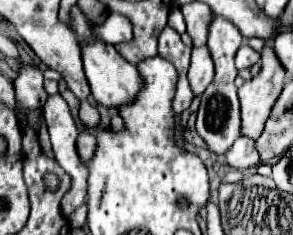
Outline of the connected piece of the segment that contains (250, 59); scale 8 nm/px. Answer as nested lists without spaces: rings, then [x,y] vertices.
[[[242,45],[236,53],[236,69],[250,69],[260,59],[260,53],[256,53],[250,45]]]

